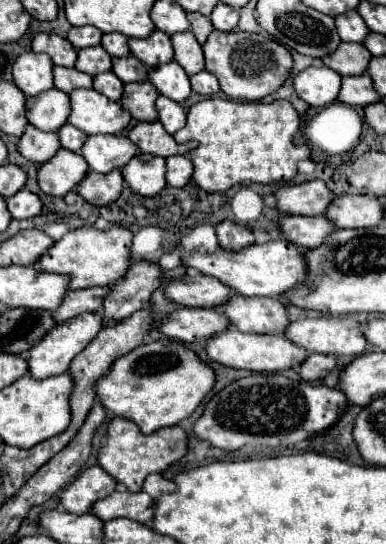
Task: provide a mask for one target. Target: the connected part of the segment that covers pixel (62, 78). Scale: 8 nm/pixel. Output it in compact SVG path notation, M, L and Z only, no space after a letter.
M54 67L54 87L72 93L78 87L90 89L92 87L92 75L82 73L78 69L68 69L68 67Z

